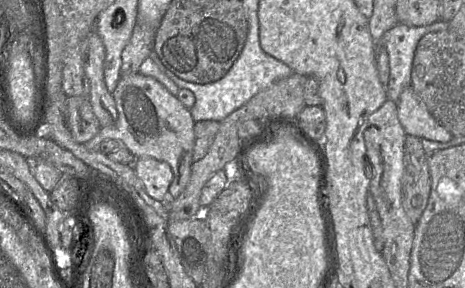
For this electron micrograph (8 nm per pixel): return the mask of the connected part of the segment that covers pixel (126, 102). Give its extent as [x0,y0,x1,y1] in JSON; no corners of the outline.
[84,73,195,198]

